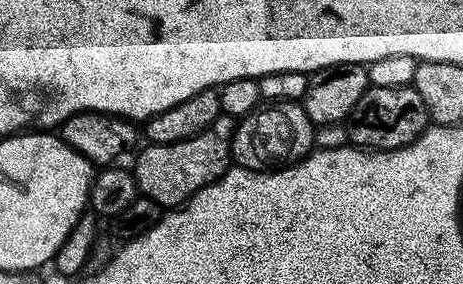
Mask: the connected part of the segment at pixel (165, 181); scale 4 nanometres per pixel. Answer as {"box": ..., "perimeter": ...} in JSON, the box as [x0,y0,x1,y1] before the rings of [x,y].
{"box":[132,116,235,207],"perimeter":[[[220,116],[209,130],[185,138],[183,142],[146,144],[139,152],[138,159],[132,163],[139,191],[152,199],[157,206],[181,207],[196,191],[203,190],[208,183],[216,181],[231,169],[230,145],[234,139],[235,125],[235,119]]]}

